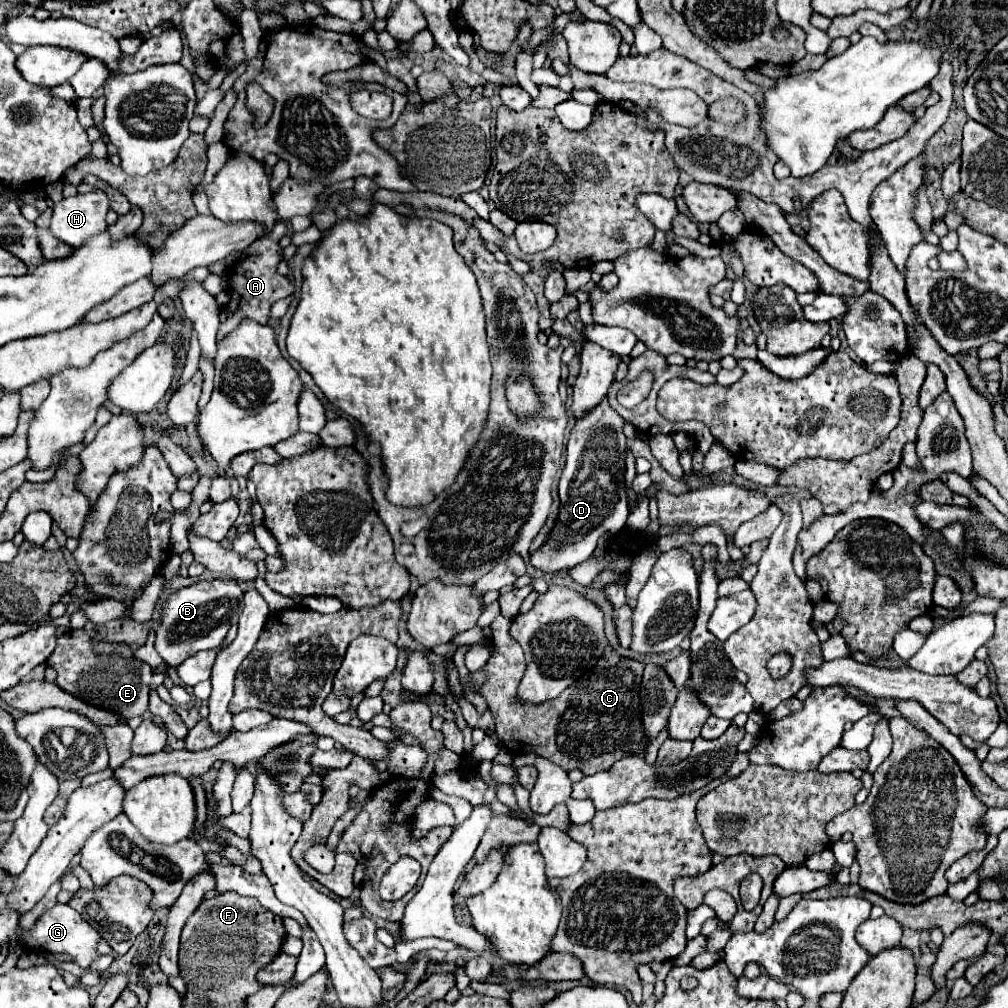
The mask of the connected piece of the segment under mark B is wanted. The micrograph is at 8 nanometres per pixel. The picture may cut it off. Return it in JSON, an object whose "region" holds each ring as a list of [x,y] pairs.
{"region":[[[208,579],[198,581],[190,587],[182,587],[162,603],[154,649],[166,661],[168,667],[178,667],[182,661],[196,655],[198,651],[218,649],[228,629],[238,623],[242,609],[244,593],[240,585],[232,579]]]}

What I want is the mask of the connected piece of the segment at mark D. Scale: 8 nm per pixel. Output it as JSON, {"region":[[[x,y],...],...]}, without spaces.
{"region":[[[604,399],[596,411],[584,415],[584,419],[580,419],[580,423],[576,423],[570,431],[564,453],[564,469],[558,481],[558,517],[544,545],[530,553],[532,567],[544,573],[572,569],[594,553],[602,535],[614,535],[626,525],[630,509],[624,487],[626,437],[622,433],[622,423],[624,419],[614,415],[612,407]]]}

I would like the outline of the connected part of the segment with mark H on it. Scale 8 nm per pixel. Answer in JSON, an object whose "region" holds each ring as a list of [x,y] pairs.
{"region":[[[104,191],[62,199],[54,205],[50,233],[74,249],[82,247],[92,235],[106,231],[108,225],[104,217],[108,207],[110,205]]]}

